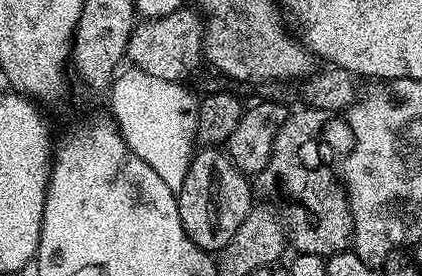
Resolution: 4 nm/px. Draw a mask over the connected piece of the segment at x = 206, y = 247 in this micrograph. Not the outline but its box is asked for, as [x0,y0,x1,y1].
[176,147,252,253]

